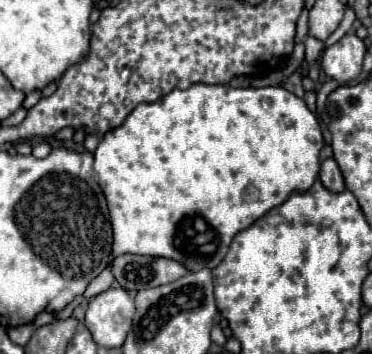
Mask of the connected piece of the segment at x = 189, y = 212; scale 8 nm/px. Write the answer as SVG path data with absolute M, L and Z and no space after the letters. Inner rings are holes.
M195 83L189 89L173 89L155 103L137 105L119 129L101 139L93 163L111 215L113 257L125 253L165 257L183 263L189 273L215 269L239 231L289 195L305 193L313 185L321 147L323 133L315 115L303 99L283 87L233 89Z

